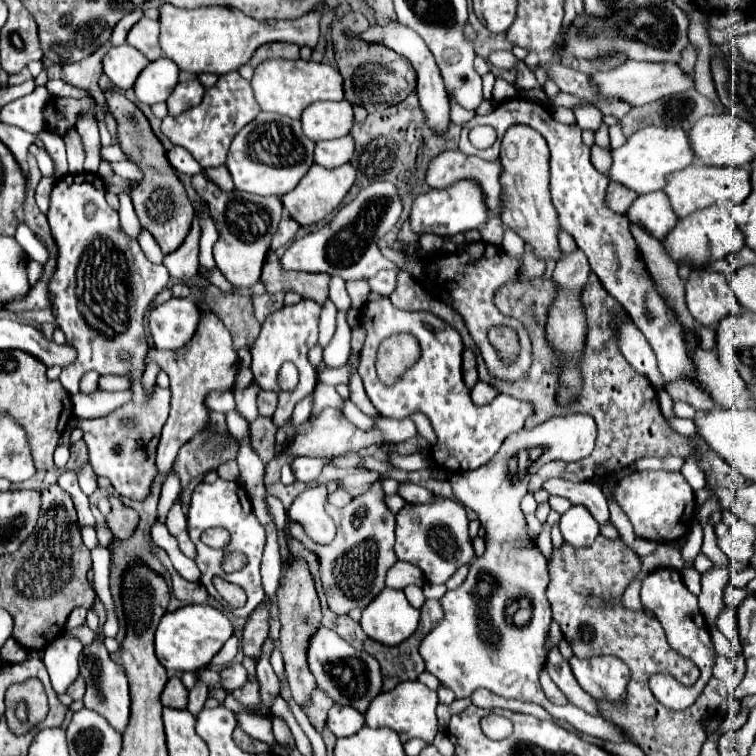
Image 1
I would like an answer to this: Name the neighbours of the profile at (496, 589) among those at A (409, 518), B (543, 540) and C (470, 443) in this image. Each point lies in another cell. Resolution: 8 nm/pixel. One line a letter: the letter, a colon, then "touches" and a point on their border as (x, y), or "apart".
A: touches (461, 503)
B: touches (540, 550)
C: touches (491, 458)

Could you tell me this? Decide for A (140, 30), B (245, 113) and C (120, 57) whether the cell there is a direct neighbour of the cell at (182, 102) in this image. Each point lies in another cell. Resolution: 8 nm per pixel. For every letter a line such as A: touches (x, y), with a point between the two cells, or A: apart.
A: apart
B: touches (189, 108)
C: apart

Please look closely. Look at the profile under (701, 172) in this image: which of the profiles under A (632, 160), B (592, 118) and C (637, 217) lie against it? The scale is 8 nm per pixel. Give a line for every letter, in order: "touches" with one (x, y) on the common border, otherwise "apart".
A: touches (672, 173)
B: apart
C: touches (670, 204)

